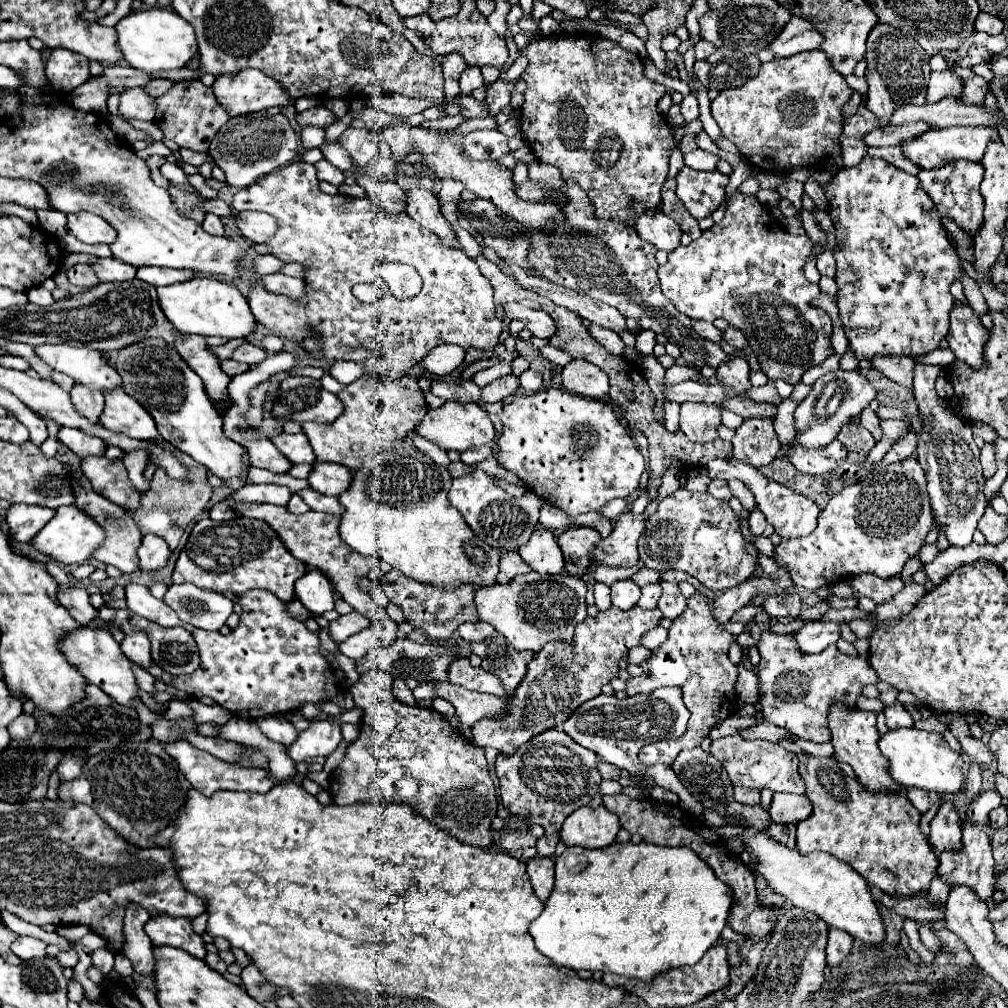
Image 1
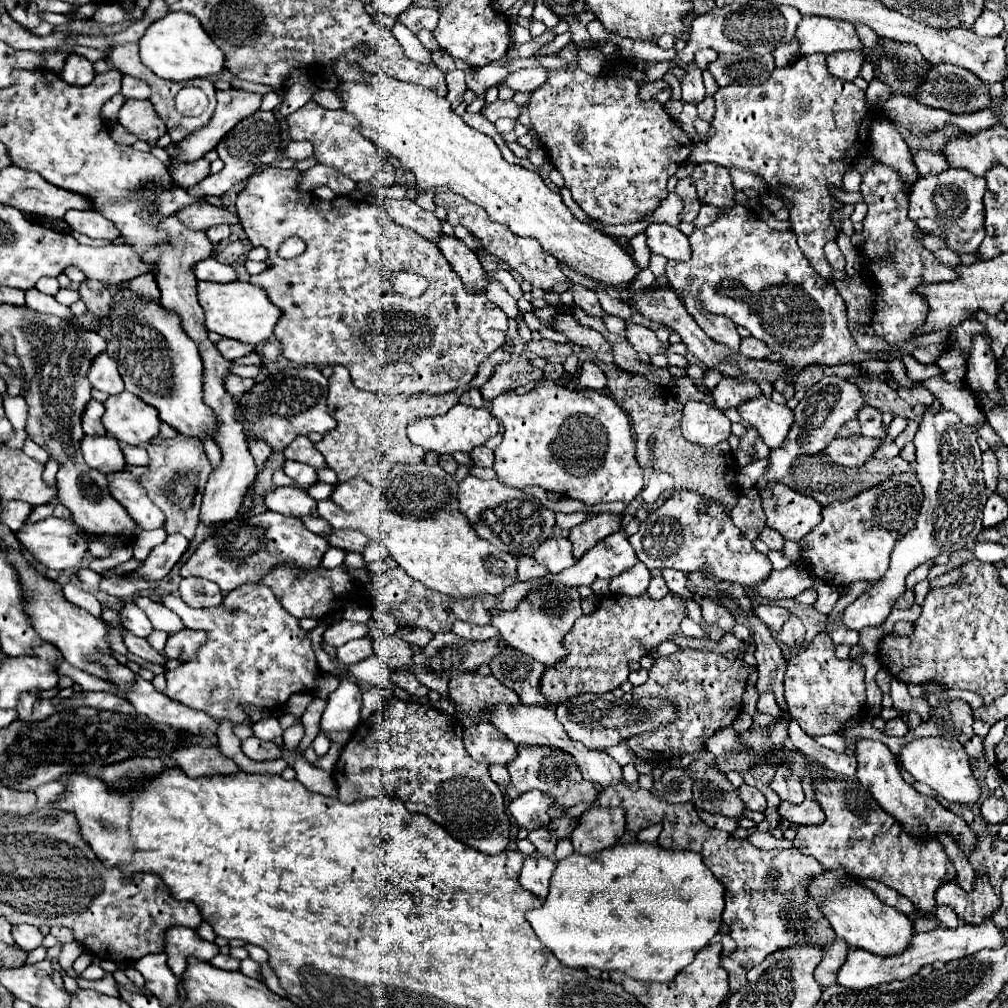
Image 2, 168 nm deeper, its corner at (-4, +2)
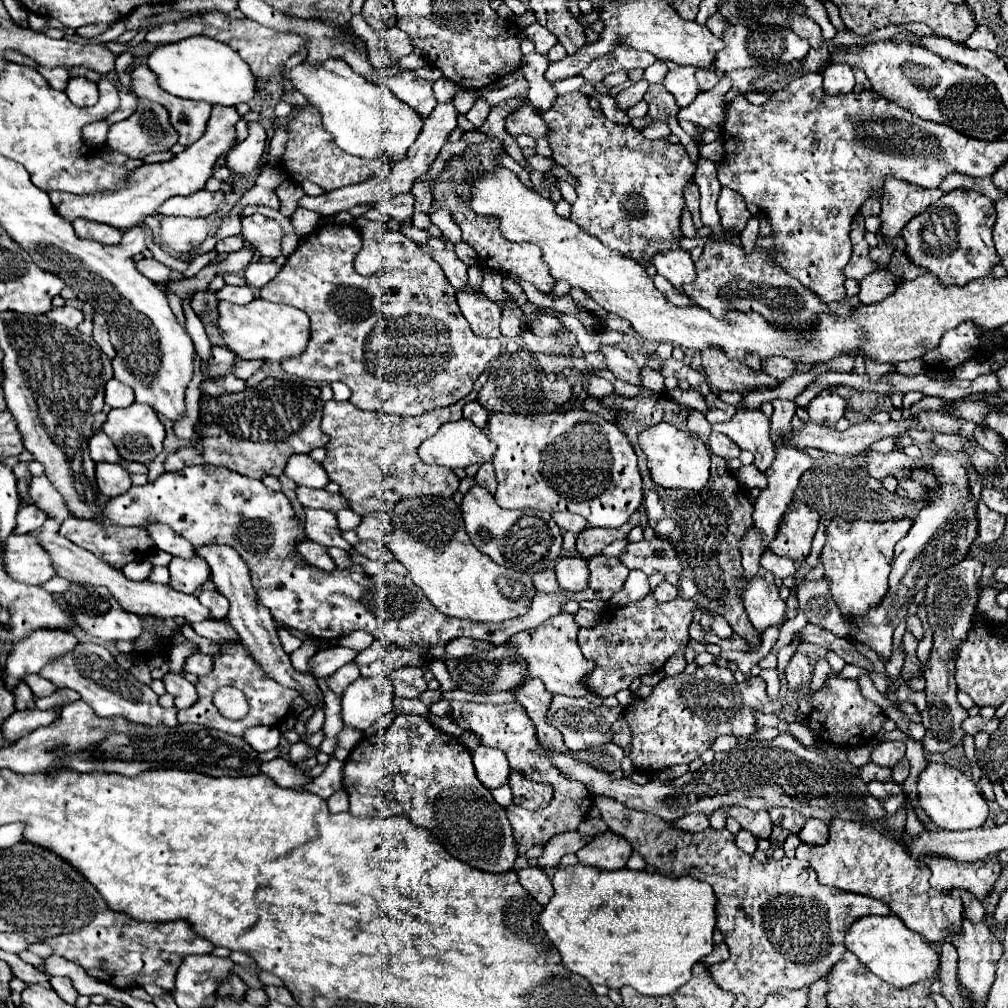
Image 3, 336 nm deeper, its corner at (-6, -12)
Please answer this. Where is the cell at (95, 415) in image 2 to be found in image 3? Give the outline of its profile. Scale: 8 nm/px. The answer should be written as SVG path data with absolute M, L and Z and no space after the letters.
M97 432L89 440L89 452L93 462L121 462L121 456L105 432Z

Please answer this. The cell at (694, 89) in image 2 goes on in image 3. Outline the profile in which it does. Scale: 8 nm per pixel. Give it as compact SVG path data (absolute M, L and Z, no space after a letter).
M691 66L671 68L665 76L663 86L667 88L667 92L671 92L675 96L679 108L687 108L699 94L697 80L695 80L695 68L691 68Z

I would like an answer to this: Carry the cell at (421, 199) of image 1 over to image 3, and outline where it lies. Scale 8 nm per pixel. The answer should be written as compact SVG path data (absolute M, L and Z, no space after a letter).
M467 288L467 292L457 292L457 304L469 322L471 330L483 338L499 338L501 308L485 298L481 292Z

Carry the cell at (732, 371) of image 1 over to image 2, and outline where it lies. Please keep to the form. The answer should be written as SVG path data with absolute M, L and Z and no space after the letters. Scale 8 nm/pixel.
M723 378L713 390L713 400L715 406L725 410L725 408L733 408L739 406L741 402L749 400L749 398L757 398L757 394L761 394L757 382L753 380L741 380L741 378Z

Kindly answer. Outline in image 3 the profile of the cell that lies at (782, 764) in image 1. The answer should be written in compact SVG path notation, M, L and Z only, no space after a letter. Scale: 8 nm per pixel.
M773 808L771 812L769 812L769 816L771 816L771 820L773 820L773 824L775 826L781 826L781 828L785 828L789 834L799 834L799 830L803 828L803 824L805 824L805 818L803 816L799 816L799 812L795 812L795 810L791 810L791 808Z

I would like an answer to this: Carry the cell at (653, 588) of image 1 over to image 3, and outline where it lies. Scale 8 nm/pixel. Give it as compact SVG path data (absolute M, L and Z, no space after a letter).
M663 580L663 582L653 590L653 596L655 596L659 602L669 602L669 600L677 598L677 588Z

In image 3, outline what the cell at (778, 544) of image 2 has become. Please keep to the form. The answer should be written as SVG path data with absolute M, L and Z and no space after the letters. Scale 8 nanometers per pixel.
M767 550L763 556L761 556L761 566L771 572L775 578L781 578L785 580L787 576L793 576L795 574L795 562L793 560L787 560L787 558L779 558L775 556L771 550Z

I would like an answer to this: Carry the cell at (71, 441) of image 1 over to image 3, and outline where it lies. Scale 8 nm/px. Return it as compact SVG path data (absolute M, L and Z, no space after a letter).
M97 464L97 486L107 498L125 494L131 488L131 476L121 464Z

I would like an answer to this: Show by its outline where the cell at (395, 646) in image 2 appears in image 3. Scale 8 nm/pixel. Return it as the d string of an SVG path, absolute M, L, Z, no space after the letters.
M415 666L397 668L395 672L391 672L389 680L395 688L395 696L401 696L401 698L419 698L427 690L423 670Z

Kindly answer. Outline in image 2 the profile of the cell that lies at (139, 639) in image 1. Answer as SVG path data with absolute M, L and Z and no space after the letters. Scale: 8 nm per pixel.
M127 602L123 608L121 608L121 620L125 622L125 628L131 630L135 636L141 636L141 638L147 638L155 628L153 624L149 622L149 618L145 616L145 612L141 612L135 604Z

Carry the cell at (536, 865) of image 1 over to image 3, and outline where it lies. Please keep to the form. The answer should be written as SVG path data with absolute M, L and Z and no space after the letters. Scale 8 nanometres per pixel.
M535 866L535 868L523 868L523 870L517 872L517 876L519 876L521 886L523 886L541 906L545 906L545 904L551 900L551 896L553 896L553 886L551 886L551 880L549 880L549 876L545 874L545 870L541 870L539 866Z

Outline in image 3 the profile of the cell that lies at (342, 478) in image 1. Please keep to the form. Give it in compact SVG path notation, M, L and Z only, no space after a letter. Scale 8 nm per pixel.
M385 512L365 516L361 526L357 528L359 538L365 538L365 540L379 540L389 532L393 532L393 524L391 524L391 516Z

